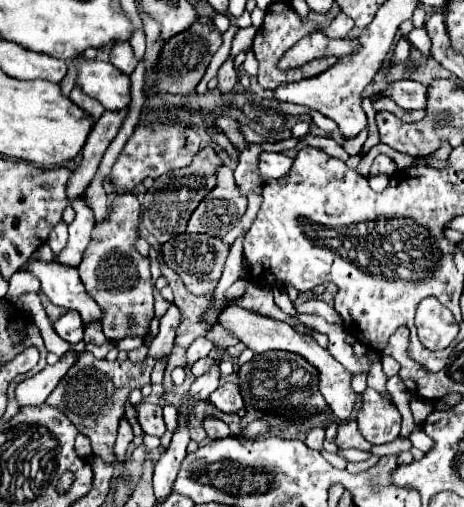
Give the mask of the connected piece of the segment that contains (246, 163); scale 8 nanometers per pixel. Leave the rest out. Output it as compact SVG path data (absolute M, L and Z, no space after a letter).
M256 144L240 152L240 162L234 170L234 180L242 195L247 196L248 192L258 190L258 184L262 182L262 176L258 174L258 168L256 168L256 160L260 152L262 150Z

